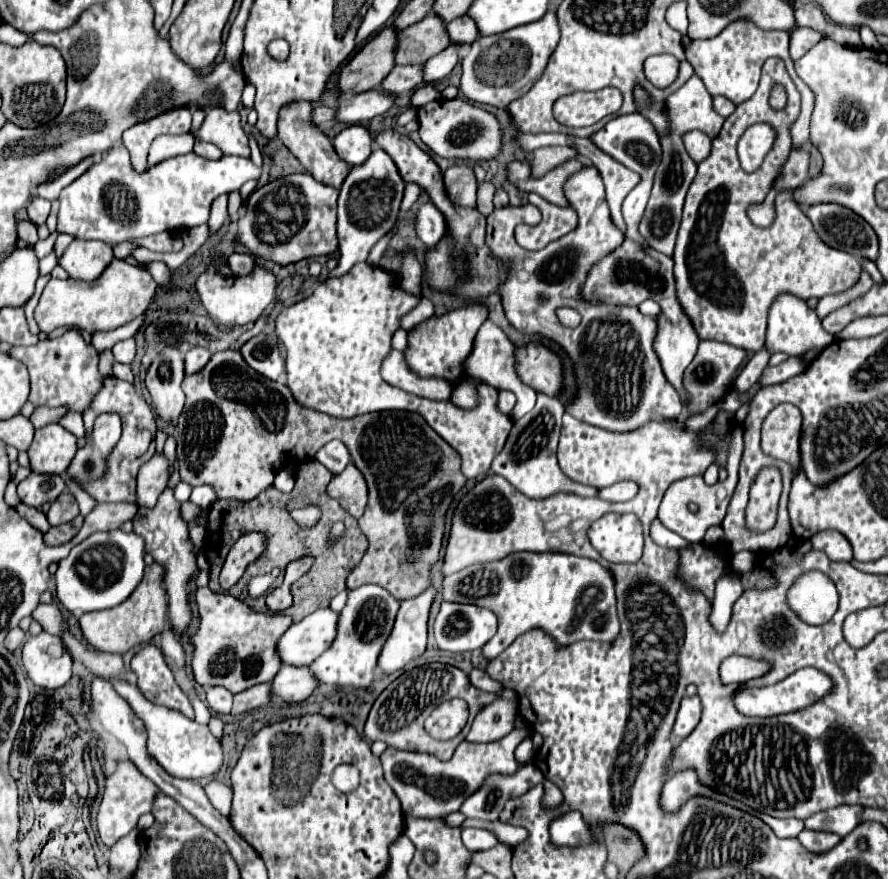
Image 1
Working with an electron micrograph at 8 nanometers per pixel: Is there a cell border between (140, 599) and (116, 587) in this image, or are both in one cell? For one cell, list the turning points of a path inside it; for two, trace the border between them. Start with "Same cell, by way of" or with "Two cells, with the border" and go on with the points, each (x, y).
Two cells, with the border (78, 621), (87, 612), (106, 610), (121, 605), (141, 583), (146, 565)

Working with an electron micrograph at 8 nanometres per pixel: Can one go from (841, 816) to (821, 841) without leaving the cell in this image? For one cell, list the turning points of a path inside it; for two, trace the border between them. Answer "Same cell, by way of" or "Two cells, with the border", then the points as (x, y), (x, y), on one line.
Two cells, with the border (804, 829), (832, 832), (833, 834), (838, 834), (842, 839)

